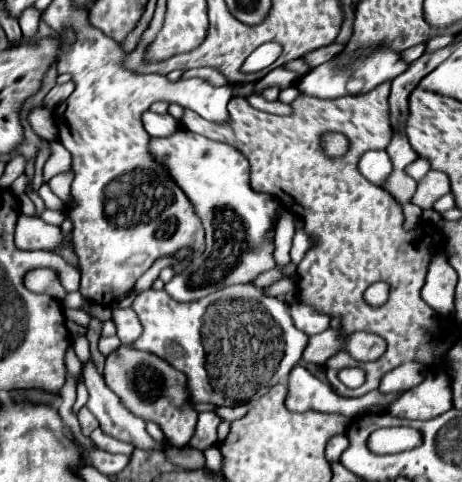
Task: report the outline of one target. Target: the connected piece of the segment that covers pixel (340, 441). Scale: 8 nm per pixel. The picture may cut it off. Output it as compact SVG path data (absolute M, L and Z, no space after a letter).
M343 434L343 436L333 436L333 438L327 442L327 450L325 450L327 462L329 462L329 464L339 462L341 454L343 454L347 448L349 448L349 438L345 438L345 434Z

